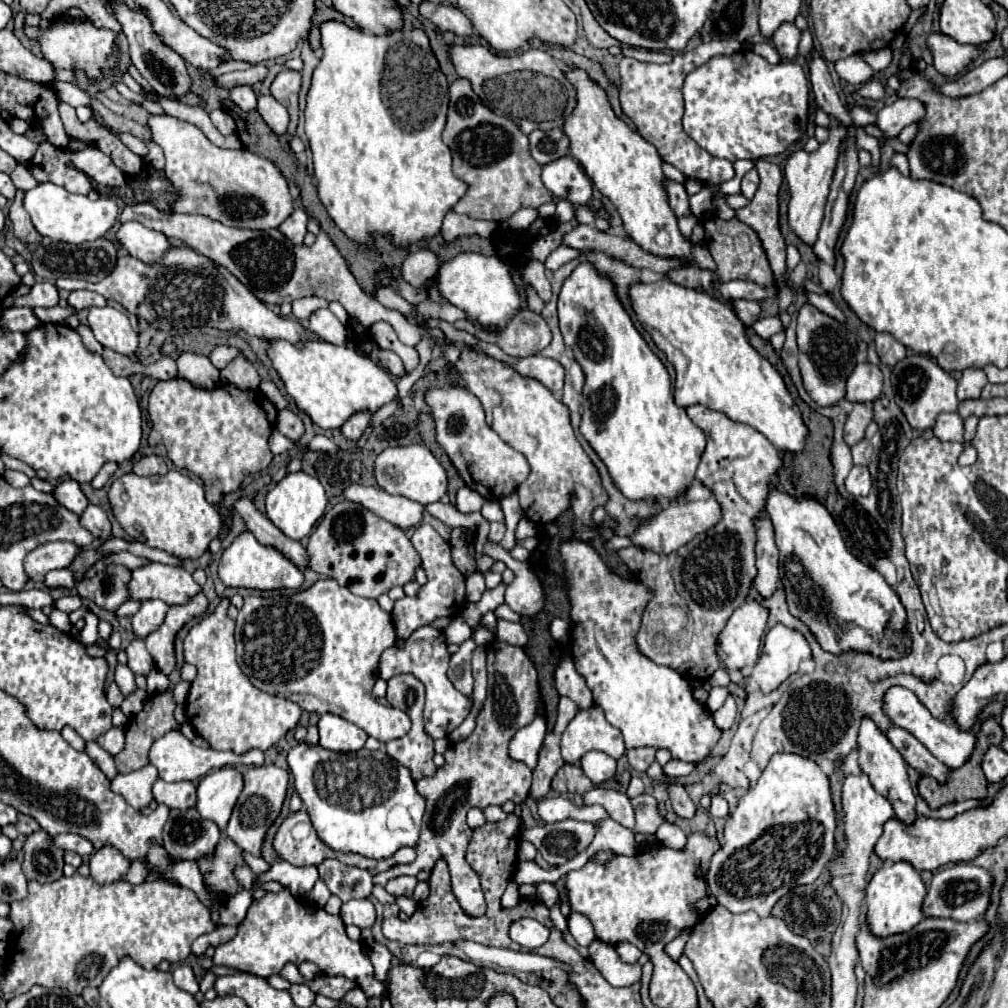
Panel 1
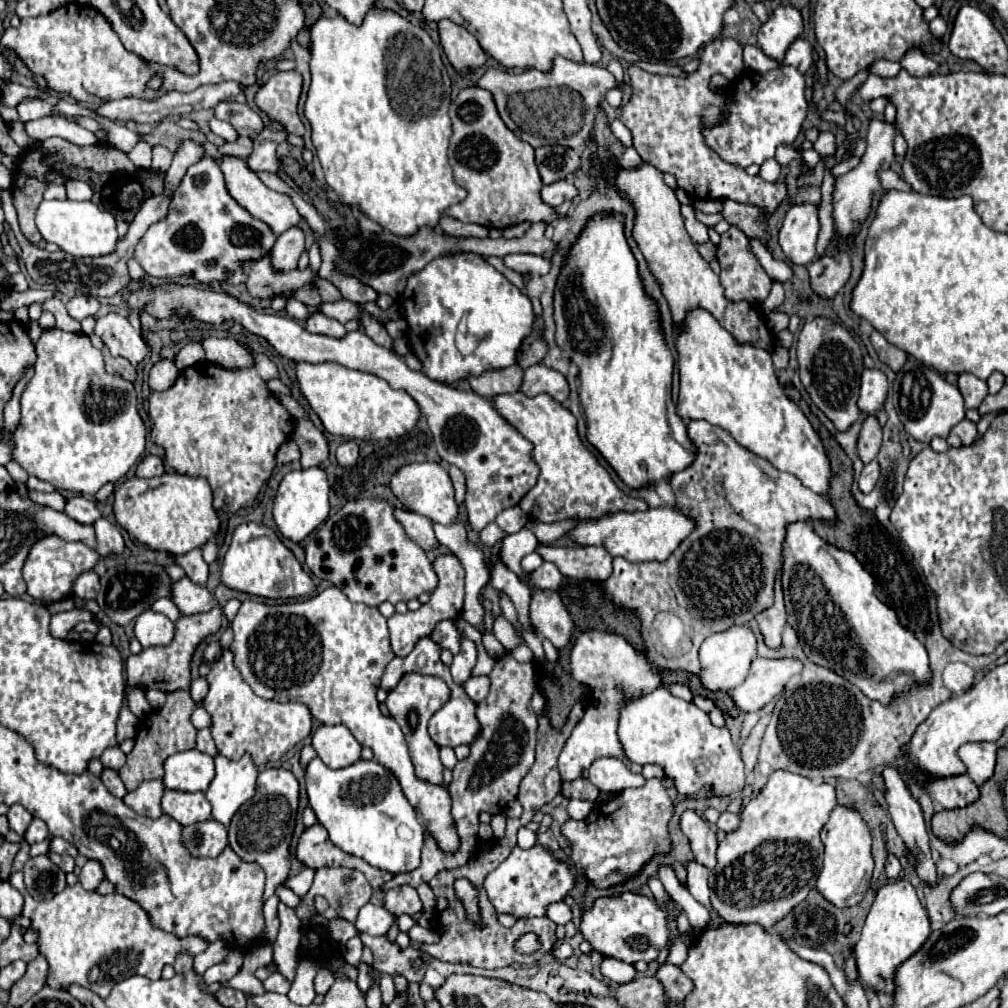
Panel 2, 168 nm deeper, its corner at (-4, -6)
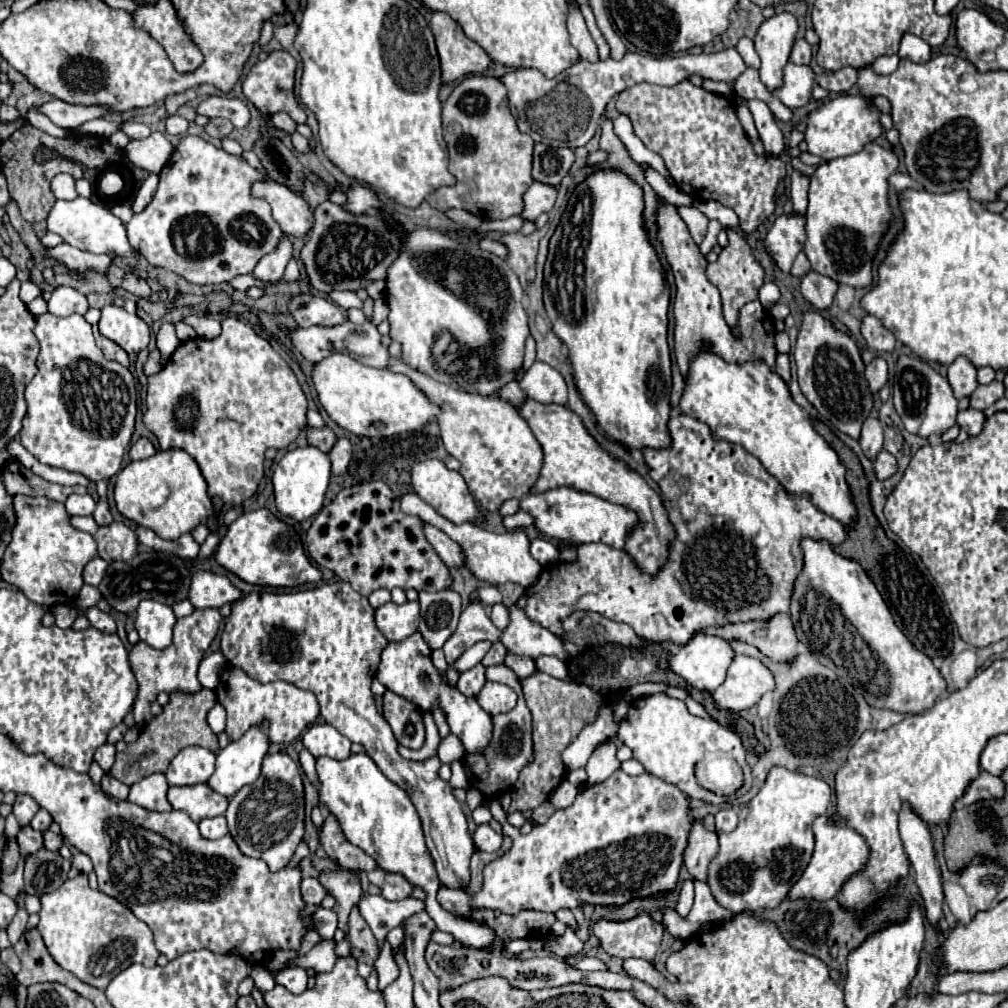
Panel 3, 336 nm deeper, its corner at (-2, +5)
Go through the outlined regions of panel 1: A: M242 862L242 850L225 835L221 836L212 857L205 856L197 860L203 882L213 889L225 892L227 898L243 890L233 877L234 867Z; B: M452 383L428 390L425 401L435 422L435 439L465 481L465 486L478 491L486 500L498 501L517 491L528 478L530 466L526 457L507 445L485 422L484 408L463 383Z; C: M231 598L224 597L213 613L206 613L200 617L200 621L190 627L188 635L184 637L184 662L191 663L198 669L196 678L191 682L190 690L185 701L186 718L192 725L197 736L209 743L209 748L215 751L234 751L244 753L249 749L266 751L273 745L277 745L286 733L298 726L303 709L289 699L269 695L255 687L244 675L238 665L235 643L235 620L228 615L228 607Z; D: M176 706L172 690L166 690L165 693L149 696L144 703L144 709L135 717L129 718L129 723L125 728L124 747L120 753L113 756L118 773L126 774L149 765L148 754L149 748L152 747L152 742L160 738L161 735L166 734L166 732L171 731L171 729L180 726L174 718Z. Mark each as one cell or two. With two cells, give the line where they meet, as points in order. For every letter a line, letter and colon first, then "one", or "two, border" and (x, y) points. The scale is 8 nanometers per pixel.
A: one
B: one
C: one
D: one

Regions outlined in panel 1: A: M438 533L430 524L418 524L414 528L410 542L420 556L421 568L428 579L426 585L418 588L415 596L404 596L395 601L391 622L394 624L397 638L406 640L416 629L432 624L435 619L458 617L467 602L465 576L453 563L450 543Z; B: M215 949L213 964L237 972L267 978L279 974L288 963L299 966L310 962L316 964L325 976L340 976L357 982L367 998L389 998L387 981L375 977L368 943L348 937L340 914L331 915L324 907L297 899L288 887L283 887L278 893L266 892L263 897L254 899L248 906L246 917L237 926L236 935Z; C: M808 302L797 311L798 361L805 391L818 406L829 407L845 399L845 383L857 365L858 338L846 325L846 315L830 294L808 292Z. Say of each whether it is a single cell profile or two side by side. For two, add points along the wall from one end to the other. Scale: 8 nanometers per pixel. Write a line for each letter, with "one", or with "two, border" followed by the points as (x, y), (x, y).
A: one
B: one
C: two, border (808, 302), (827, 314), (845, 324)

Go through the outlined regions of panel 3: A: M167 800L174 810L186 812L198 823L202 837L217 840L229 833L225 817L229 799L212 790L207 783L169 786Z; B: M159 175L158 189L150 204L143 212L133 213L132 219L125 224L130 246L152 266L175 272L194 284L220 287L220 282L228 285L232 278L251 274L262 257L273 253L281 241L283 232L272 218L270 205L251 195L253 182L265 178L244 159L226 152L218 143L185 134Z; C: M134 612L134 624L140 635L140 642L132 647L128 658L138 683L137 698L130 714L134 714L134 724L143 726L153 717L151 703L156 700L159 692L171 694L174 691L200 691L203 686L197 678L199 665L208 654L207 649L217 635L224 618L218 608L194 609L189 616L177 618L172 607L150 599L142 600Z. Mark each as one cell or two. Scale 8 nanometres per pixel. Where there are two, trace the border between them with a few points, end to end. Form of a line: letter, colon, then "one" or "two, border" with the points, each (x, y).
A: two, border (224, 815), (204, 817), (196, 822)
B: one
C: two, border (177, 618), (172, 629), (172, 641), (165, 647), (157, 649), (143, 640), (140, 641)

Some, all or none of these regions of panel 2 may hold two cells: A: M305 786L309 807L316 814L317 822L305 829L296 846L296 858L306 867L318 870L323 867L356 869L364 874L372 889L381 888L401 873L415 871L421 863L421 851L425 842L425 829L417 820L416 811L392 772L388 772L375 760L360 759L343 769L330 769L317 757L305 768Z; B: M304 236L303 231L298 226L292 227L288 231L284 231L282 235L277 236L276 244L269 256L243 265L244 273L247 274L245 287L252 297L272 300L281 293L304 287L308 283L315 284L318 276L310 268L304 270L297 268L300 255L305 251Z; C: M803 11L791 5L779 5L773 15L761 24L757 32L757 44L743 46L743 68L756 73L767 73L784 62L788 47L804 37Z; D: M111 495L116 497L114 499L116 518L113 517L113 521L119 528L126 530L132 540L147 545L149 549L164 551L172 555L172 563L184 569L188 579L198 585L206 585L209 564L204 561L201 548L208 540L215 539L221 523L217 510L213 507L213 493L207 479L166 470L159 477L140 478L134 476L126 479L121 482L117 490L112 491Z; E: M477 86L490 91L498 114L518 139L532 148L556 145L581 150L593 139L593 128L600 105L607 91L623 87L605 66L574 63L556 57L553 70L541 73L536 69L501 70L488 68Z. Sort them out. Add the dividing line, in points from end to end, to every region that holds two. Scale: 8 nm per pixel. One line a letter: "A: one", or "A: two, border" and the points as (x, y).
A: two, border (316, 822), (327, 830), (328, 837), (337, 846), (393, 875)
B: two, border (269, 256), (268, 263), (278, 272), (290, 271), (296, 268)
C: two, border (756, 44), (767, 56), (779, 64)
D: two, border (200, 548), (195, 547), (184, 554), (172, 555)
E: one

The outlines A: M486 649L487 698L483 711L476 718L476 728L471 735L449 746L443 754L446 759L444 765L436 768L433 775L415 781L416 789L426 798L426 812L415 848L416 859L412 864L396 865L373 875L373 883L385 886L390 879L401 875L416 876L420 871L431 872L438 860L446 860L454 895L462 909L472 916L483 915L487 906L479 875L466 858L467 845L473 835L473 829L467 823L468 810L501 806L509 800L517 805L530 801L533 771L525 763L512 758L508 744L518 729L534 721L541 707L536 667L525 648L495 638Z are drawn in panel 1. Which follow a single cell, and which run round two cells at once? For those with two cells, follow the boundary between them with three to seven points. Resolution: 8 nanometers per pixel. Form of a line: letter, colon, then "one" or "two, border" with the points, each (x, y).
A: one

